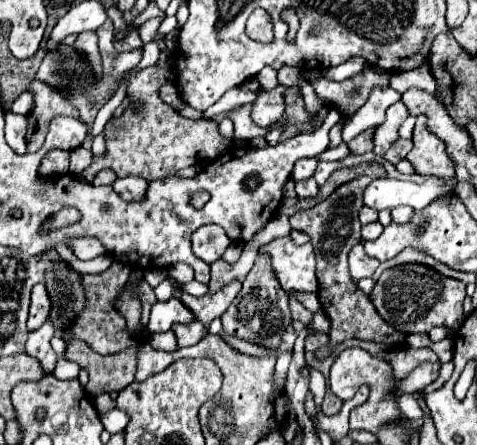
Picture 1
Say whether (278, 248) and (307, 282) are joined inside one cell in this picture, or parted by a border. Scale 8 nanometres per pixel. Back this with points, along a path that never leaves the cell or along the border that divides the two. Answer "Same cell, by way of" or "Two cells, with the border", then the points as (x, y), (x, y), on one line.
Same cell, by way of (303, 282)

